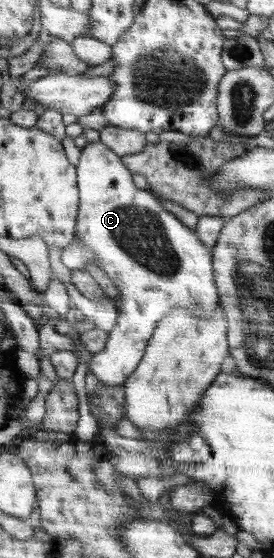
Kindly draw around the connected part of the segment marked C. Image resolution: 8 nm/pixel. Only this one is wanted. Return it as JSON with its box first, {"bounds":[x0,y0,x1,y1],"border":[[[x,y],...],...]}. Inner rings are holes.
{"bounds":[74,141,221,386],"border":[[[88,141],[86,146],[81,149],[81,155],[77,168],[78,183],[80,184],[80,213],[78,214],[76,234],[74,238],[78,238],[85,245],[85,248],[88,248],[91,251],[95,265],[104,269],[104,271],[108,274],[108,277],[110,277],[110,279],[114,282],[114,285],[120,289],[120,298],[116,299],[115,304],[118,311],[116,326],[114,327],[114,330],[109,333],[109,339],[106,343],[105,350],[92,355],[90,370],[92,370],[92,373],[94,373],[96,378],[100,381],[100,386],[106,384],[118,386],[124,384],[129,378],[129,375],[132,374],[134,370],[137,370],[137,367],[141,364],[141,360],[145,356],[145,351],[153,338],[159,323],[164,320],[166,316],[171,314],[173,310],[183,307],[184,309],[187,309],[187,311],[193,311],[194,317],[200,316],[202,317],[202,320],[204,320],[204,318],[212,318],[212,316],[214,316],[214,312],[217,310],[221,296],[217,288],[217,282],[213,276],[212,250],[201,242],[194,229],[180,223],[180,221],[176,219],[175,215],[166,211],[159,202],[160,198],[158,198],[154,192],[150,193],[148,188],[140,189],[134,185],[134,173],[125,166],[125,162],[121,159],[121,156],[119,156],[117,152],[114,152],[111,148],[106,147],[106,144],[103,144],[102,142]]]}

